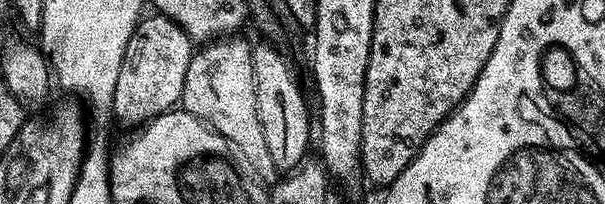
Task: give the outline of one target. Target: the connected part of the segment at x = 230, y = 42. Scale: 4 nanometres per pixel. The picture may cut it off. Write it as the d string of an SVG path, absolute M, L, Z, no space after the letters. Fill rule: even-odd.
M237 39L214 40L194 51L187 66L187 78L183 78L180 107L227 138L258 180L273 182L278 179L279 173L259 122L259 110L255 102L257 79L253 69L253 48L247 41Z

